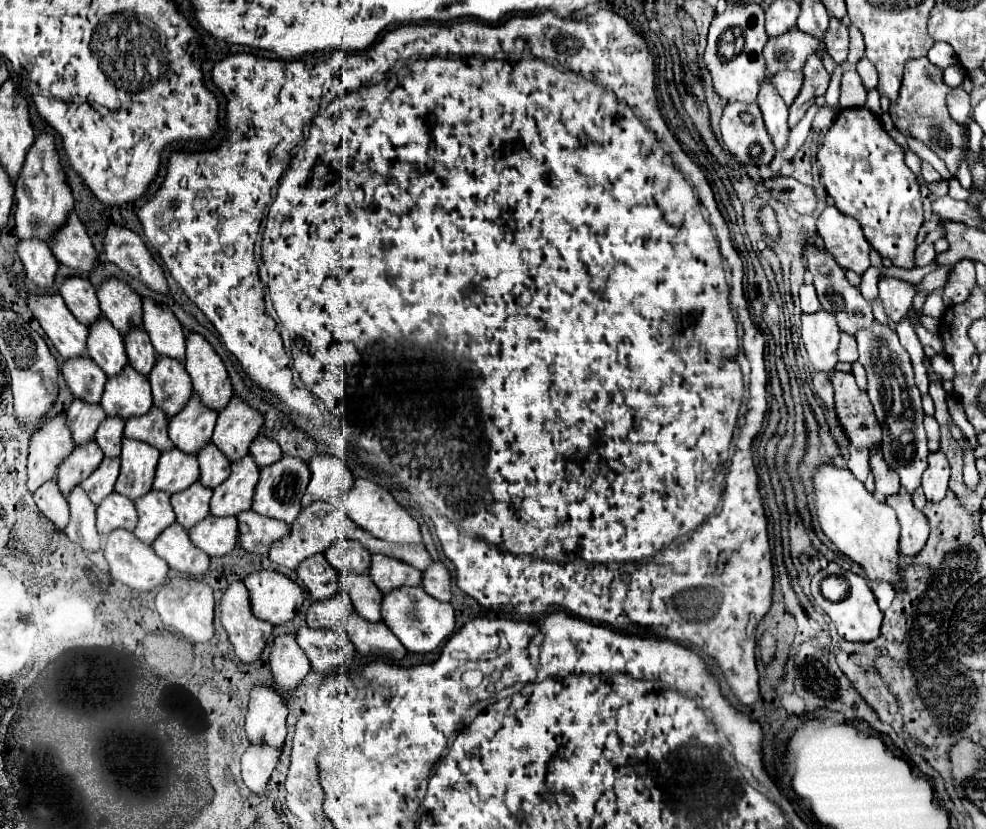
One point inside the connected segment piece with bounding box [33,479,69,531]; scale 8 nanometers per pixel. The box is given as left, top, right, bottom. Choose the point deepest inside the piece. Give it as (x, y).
(53, 505)

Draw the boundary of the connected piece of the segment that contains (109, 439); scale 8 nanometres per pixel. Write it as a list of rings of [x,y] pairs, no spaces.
[[[105,417],[101,425],[97,427],[95,441],[103,449],[107,457],[119,457],[121,453],[121,441],[123,441],[123,425],[125,421],[121,417]]]

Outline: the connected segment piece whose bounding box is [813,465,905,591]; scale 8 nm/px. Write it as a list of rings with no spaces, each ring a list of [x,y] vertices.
[[[823,465],[815,475],[815,507],[823,533],[837,549],[859,563],[871,581],[889,583],[893,589],[905,589],[899,573],[899,521],[887,503],[881,503],[849,471],[835,465]]]

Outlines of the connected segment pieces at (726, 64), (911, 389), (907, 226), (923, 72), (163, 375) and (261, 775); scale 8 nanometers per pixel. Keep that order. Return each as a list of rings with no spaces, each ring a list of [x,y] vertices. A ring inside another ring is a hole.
[[[727,3],[723,13],[717,13],[709,27],[707,47],[705,47],[705,65],[713,75],[713,85],[719,97],[741,103],[755,103],[759,85],[767,75],[765,59],[761,51],[769,39],[765,33],[765,11],[759,3]]]
[[[873,323],[871,329],[861,329],[855,335],[859,345],[859,363],[867,371],[867,393],[875,407],[879,425],[883,427],[881,449],[885,461],[901,477],[901,485],[913,493],[921,485],[921,475],[927,469],[927,437],[923,429],[921,393],[913,381],[913,367],[909,353],[901,347],[897,333],[889,325]]]
[[[865,107],[841,109],[835,123],[821,139],[817,153],[821,183],[831,203],[861,223],[873,249],[903,269],[915,267],[915,239],[923,225],[921,193],[915,173],[903,161],[903,149],[883,129],[879,117]]]
[[[927,57],[919,59],[909,59],[905,63],[905,73],[903,73],[903,83],[899,89],[899,97],[893,103],[891,101],[891,117],[895,127],[911,135],[923,143],[929,145],[931,151],[937,153],[939,159],[943,159],[949,167],[949,171],[955,175],[959,167],[959,157],[961,157],[961,145],[965,141],[965,127],[953,121],[947,109],[947,95],[951,93],[951,87],[945,85],[943,81],[943,69],[933,65]]]
[[[157,357],[151,373],[149,383],[153,389],[153,401],[161,407],[169,417],[181,409],[187,397],[191,397],[191,377],[185,371],[183,361],[171,357]]]
[[[251,743],[249,749],[243,753],[241,757],[243,781],[253,793],[261,795],[265,791],[265,785],[279,763],[279,755],[281,749],[271,747],[267,743]]]

